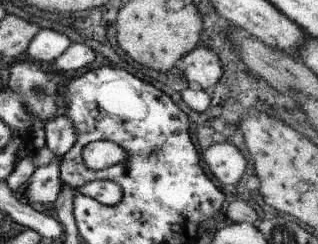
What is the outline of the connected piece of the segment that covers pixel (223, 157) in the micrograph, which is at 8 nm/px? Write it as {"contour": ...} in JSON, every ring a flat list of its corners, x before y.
{"contour":[[212,143,202,150,211,175,223,185,235,185,245,171,245,159,231,143]]}

